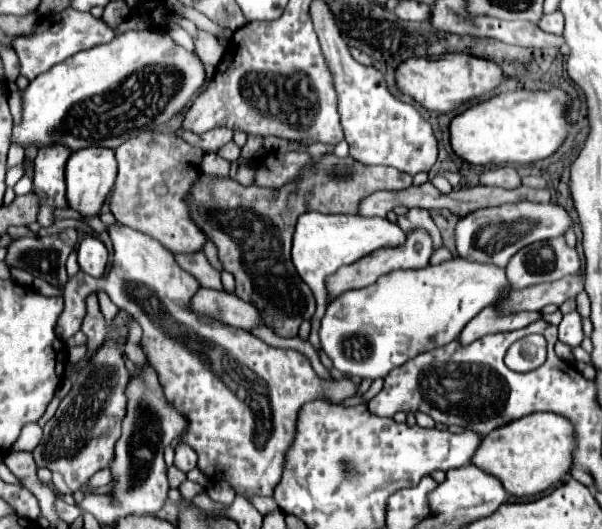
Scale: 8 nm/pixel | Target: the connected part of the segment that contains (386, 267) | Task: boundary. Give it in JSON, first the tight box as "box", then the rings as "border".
{"box":[325,231,433,303],"border":[[[413,231],[407,235],[407,241],[405,245],[401,247],[395,247],[395,249],[379,249],[363,259],[359,259],[357,263],[351,263],[349,267],[341,267],[337,269],[337,273],[333,273],[331,277],[325,279],[325,285],[327,285],[327,303],[335,301],[339,295],[343,295],[345,291],[351,291],[351,289],[363,289],[367,285],[373,285],[377,281],[377,277],[385,275],[385,273],[391,273],[395,269],[419,269],[419,267],[427,267],[429,265],[429,257],[433,253],[433,243],[431,243],[431,237],[425,233],[425,231]]]}

